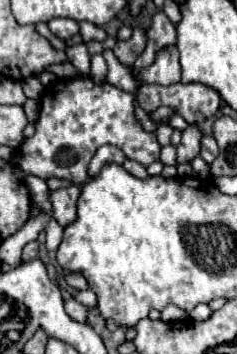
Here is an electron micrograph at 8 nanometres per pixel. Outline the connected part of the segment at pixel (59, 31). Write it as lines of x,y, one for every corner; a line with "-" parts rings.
51,19
47,25
49,25
51,33
57,35
61,41
67,41
75,33
79,33
79,25
73,19

